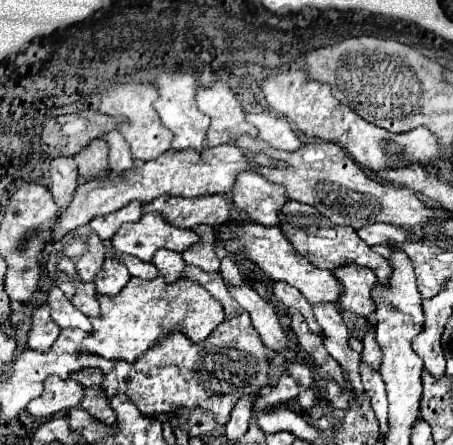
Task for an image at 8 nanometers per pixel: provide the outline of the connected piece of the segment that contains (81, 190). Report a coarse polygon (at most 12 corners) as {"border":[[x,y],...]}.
{"border":[[232,144],[168,150],[80,184],[50,240],[132,200],[230,192],[248,170]]}

